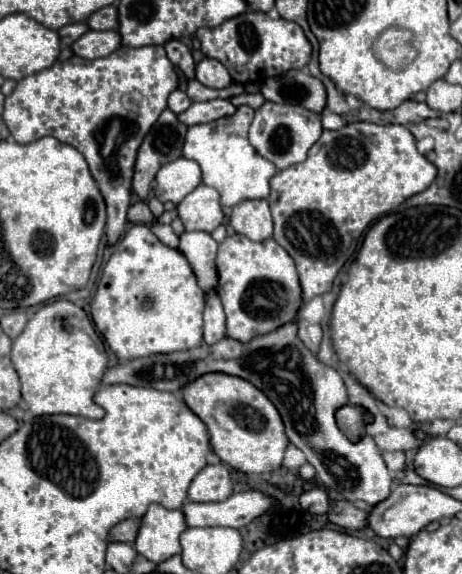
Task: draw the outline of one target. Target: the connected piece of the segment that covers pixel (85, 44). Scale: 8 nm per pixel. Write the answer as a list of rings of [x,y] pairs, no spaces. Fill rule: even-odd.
[[[87,31],[81,39],[77,39],[71,49],[75,55],[83,59],[97,59],[107,57],[121,47],[119,31]]]

